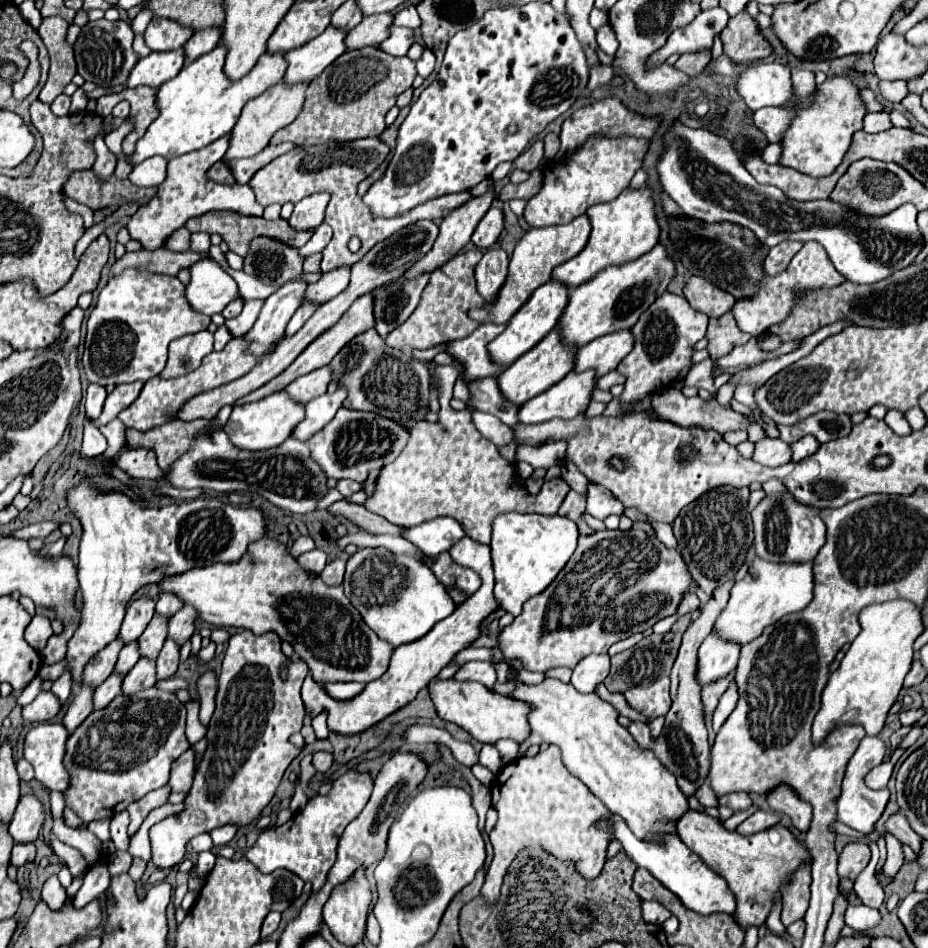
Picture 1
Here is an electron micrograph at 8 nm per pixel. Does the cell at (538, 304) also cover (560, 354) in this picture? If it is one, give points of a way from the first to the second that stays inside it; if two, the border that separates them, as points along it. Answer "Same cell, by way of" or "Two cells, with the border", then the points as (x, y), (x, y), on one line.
Two cells, with the border (504, 368), (517, 362), (517, 359), (520, 359), (525, 353), (536, 347), (555, 328)

